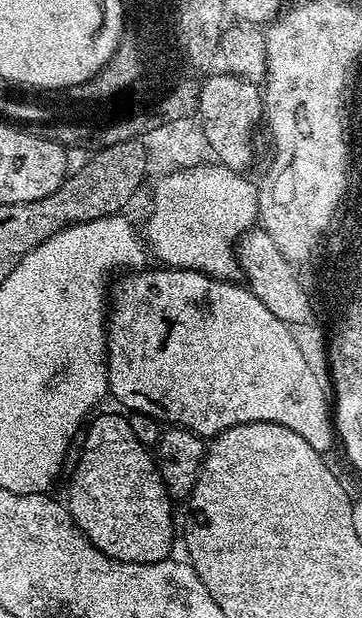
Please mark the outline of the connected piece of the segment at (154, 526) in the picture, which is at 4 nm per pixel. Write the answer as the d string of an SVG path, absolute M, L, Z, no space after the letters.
M95 414L89 420L88 426L85 428L84 438L82 439L83 452L80 456L79 463L69 476L70 499L68 498L68 506L70 508L70 516L73 517L74 523L88 537L88 541L92 541L92 545L96 545L96 549L100 549L108 557L119 559L125 563L155 563L156 561L165 559L171 554L170 546L174 543L174 515L170 512L172 500L158 472L158 464L155 456L152 454L151 448L147 444L140 442L136 437L136 433L132 433L132 425L125 414L122 414L123 416L97 415Z

